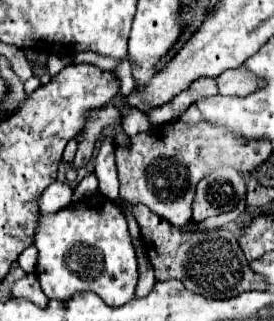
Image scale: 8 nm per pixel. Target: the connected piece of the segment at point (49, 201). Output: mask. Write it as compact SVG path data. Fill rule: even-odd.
M55 181L50 184L44 191L37 197L37 205L39 205L39 213L47 215L47 213L55 213L63 207L67 207L71 203L71 187L67 183L59 183Z

